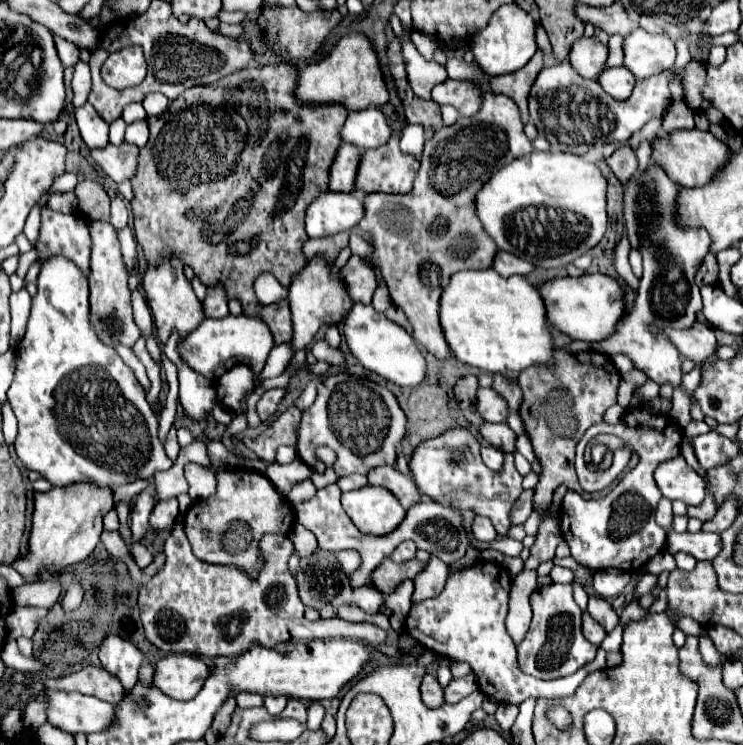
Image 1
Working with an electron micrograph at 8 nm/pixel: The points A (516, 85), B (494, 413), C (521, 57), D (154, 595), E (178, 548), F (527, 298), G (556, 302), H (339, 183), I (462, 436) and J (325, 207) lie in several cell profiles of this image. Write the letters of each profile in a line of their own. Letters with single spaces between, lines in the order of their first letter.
A
B
C
D E
F
G
H
I
J

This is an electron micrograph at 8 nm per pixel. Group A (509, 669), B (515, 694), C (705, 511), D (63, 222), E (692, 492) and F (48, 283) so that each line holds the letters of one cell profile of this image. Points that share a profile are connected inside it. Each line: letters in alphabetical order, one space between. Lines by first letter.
A B
C
D
E
F

